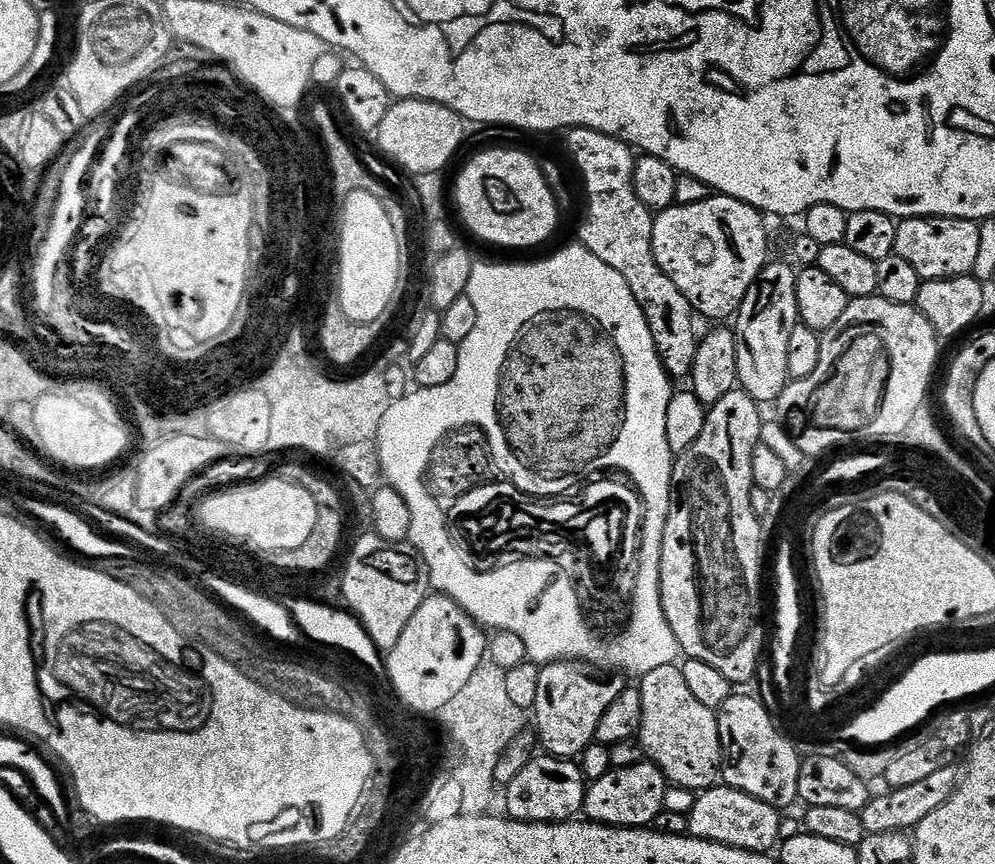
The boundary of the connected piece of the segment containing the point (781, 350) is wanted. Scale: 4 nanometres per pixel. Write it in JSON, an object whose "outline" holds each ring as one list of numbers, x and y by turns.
{"outline":[[791,263,788,264,765,264,734,317,738,384,761,406,775,405,790,383,786,370,786,353,788,339,799,321,800,311,796,289,797,269]]}

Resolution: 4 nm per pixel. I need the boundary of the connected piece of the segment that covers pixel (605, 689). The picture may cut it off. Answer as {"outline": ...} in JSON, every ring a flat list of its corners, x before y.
{"outline":[[568,662,549,663,540,669,538,678,538,698,536,732,540,735,540,744,549,756,576,758,587,750,596,738,598,721,610,707,610,702,618,698,621,685,603,684,600,680,591,680,579,667]]}

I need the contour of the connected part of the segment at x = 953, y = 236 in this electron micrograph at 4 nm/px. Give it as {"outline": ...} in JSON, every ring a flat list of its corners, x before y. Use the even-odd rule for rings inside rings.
{"outline":[[913,216,904,218,896,226,895,255,906,258,914,270,918,270,921,281,945,280,971,273,978,254,977,221,950,218,949,216]]}

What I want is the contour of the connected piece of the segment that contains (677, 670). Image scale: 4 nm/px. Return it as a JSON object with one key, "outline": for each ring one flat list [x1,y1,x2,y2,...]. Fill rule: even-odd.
{"outline":[[671,664,658,666,658,670,650,670,638,684,642,694,642,724,638,743,643,755,653,764,657,764,664,771,664,778,669,785,678,788,689,788,691,792,701,793,706,788,717,787,721,779,720,771,720,739,718,738,718,722,713,709,702,706,698,698,686,686,683,667]]}

